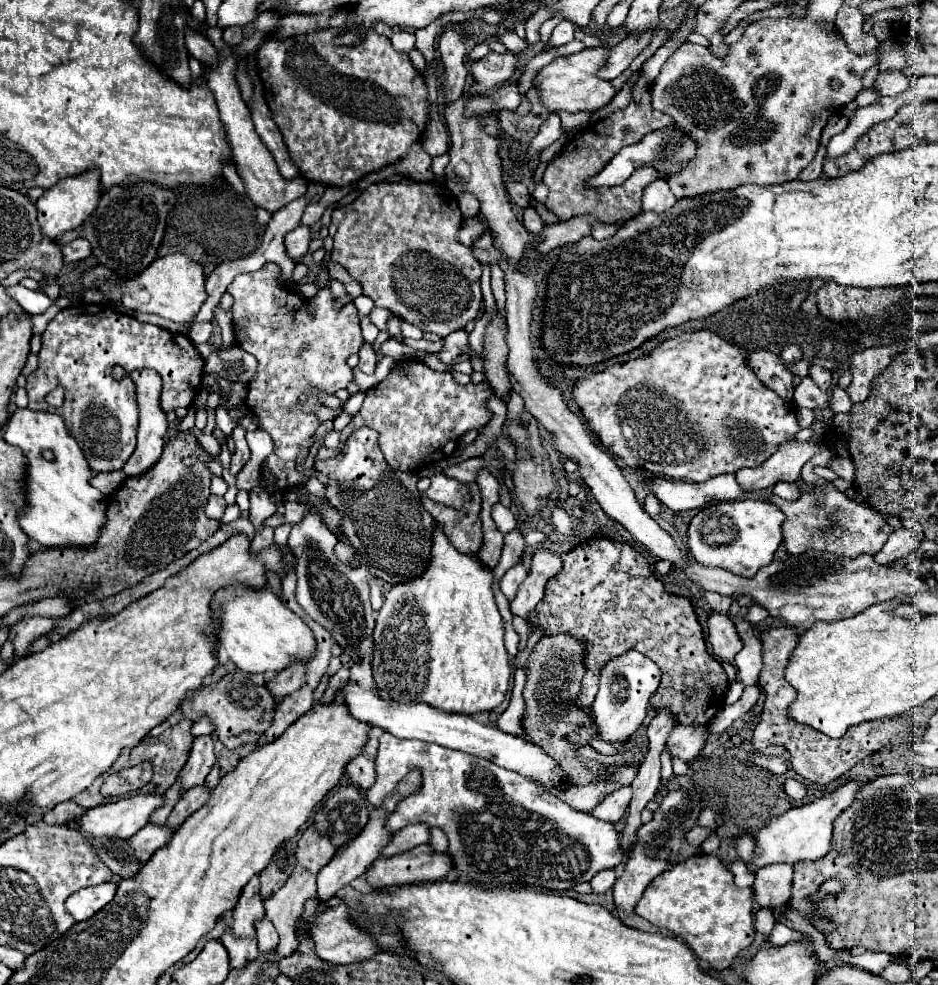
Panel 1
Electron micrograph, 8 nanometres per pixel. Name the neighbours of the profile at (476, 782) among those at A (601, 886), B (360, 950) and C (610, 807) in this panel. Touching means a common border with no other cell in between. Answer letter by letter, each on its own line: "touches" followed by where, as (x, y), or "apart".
A: touches (601, 871)
B: apart
C: touches (600, 819)

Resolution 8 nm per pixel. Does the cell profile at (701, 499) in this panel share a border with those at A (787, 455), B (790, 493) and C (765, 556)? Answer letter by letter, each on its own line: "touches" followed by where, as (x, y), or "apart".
A: touches (740, 484)
B: apart
C: touches (723, 501)

